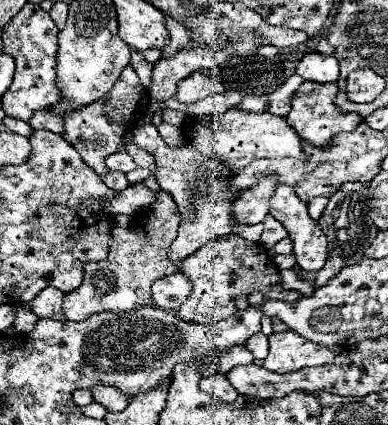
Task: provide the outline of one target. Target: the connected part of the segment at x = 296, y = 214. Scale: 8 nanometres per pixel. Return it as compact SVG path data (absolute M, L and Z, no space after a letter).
M277 185L271 199L269 199L269 213L281 221L285 225L285 229L289 231L289 237L293 241L293 253L297 257L297 265L305 271L311 271L311 273L317 273L325 261L327 261L327 237L323 235L319 223L315 223L311 217L309 217L309 211L307 211L307 205L299 201L299 197L295 197L293 189L289 189L287 185Z

